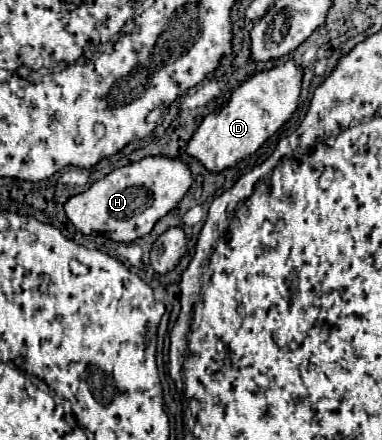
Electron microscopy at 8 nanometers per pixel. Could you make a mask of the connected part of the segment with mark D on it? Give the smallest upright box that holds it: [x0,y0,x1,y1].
[187,61,301,173]

